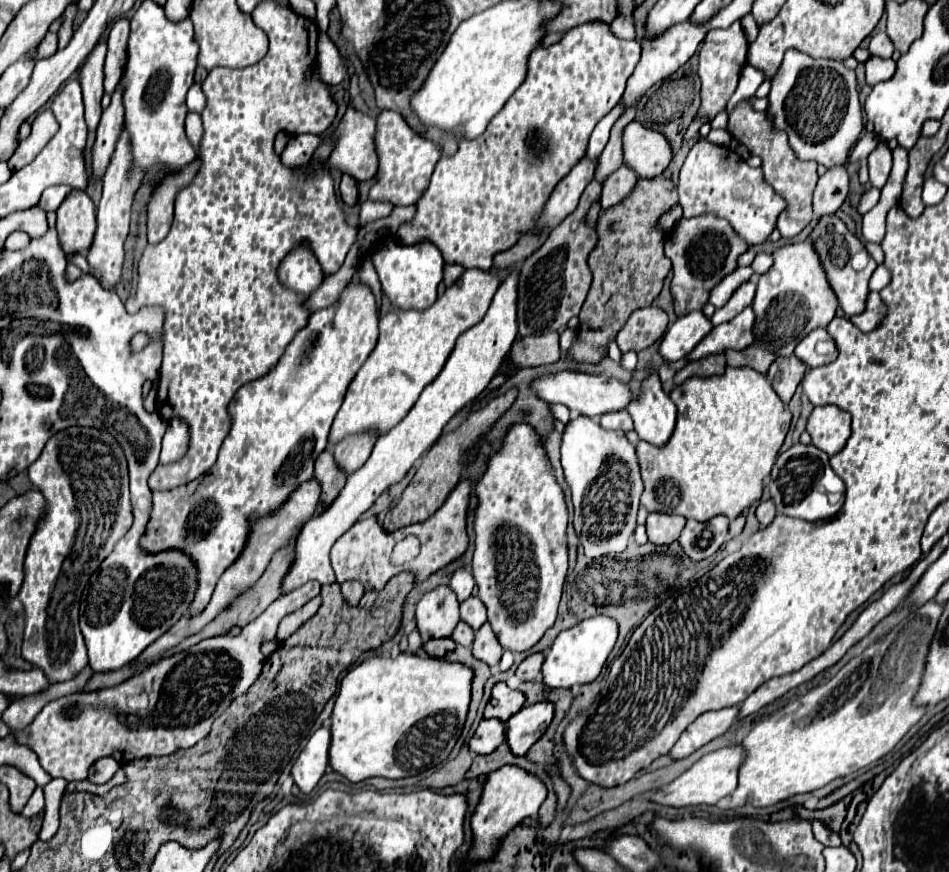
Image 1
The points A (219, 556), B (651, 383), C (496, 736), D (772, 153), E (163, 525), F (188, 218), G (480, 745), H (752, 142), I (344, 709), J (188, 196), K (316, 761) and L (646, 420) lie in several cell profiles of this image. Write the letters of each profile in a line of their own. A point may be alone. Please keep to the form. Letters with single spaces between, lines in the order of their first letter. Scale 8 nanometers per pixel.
A E
B L
C G
D H
F J
I
K

